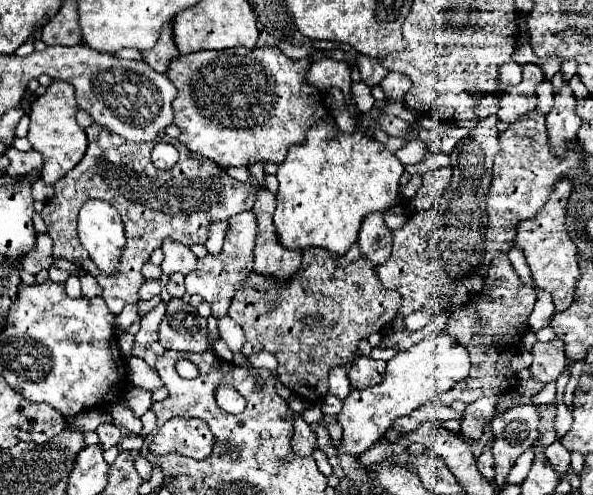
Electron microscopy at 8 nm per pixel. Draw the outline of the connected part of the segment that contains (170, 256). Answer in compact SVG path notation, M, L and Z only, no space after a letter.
M166 238L166 242L162 244L162 252L164 252L164 262L162 262L162 272L164 274L174 274L174 272L182 272L182 274L190 274L196 268L198 258L192 254L192 250L182 244L182 242L174 242L172 238Z

